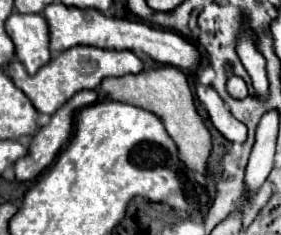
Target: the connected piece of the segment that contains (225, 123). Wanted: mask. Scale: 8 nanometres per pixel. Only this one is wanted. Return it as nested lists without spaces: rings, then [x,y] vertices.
[[[195,81],[195,89],[197,89],[197,97],[203,103],[203,107],[209,113],[209,119],[213,123],[213,127],[231,143],[243,143],[245,141],[245,125],[241,121],[237,121],[229,107],[225,107],[223,99],[213,91],[213,87],[205,87],[199,81]]]

